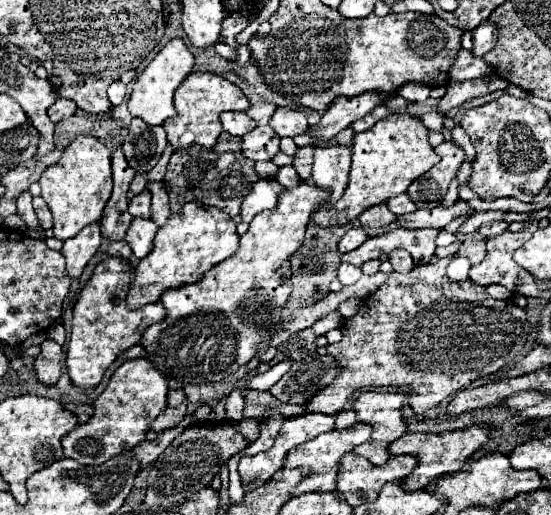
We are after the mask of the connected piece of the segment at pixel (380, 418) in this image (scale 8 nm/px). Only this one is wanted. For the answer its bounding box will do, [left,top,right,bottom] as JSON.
[352,392,408,466]

